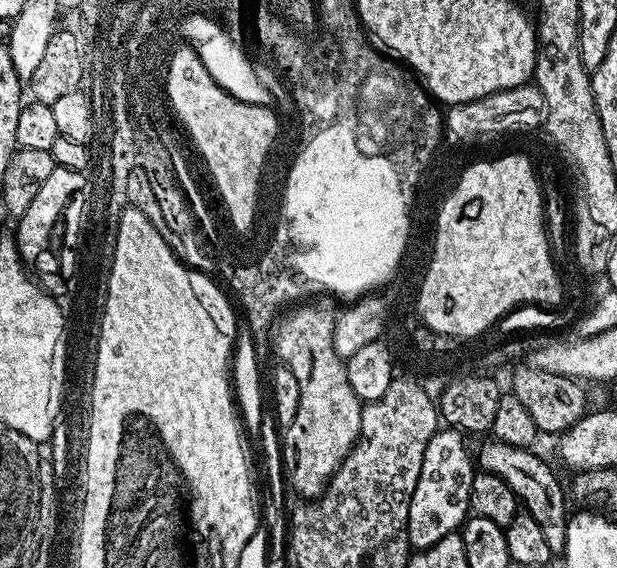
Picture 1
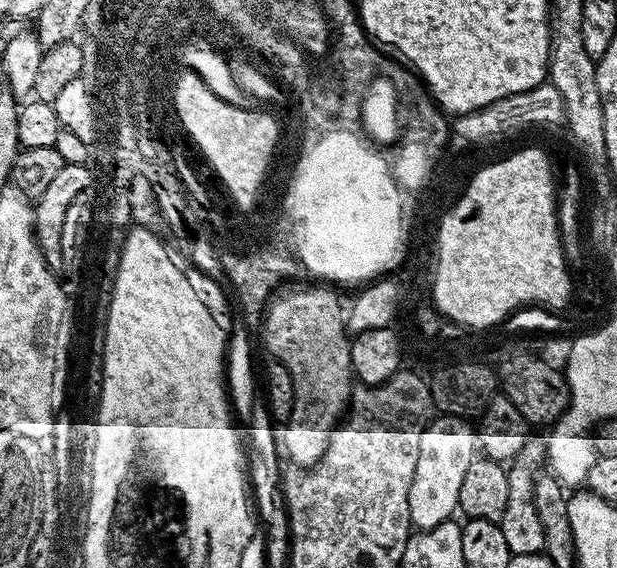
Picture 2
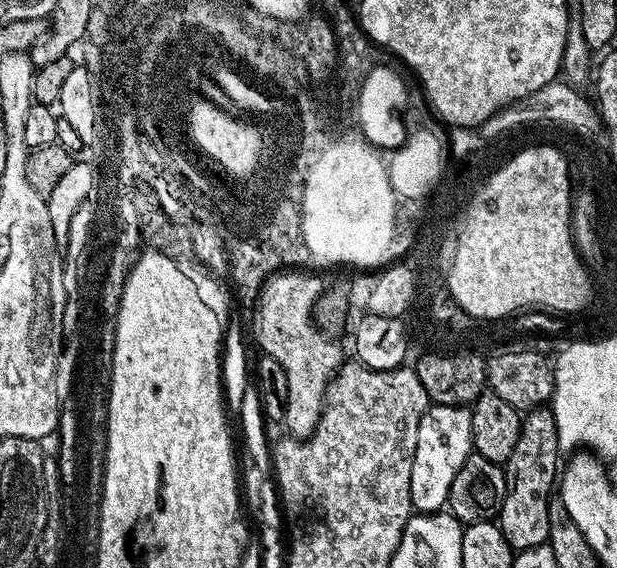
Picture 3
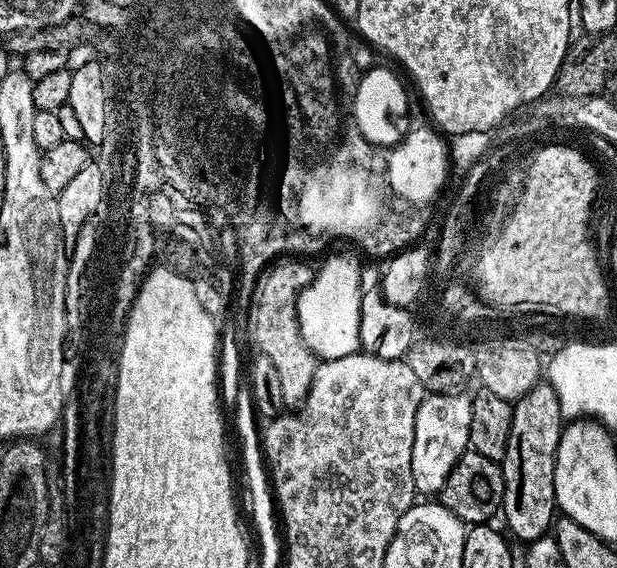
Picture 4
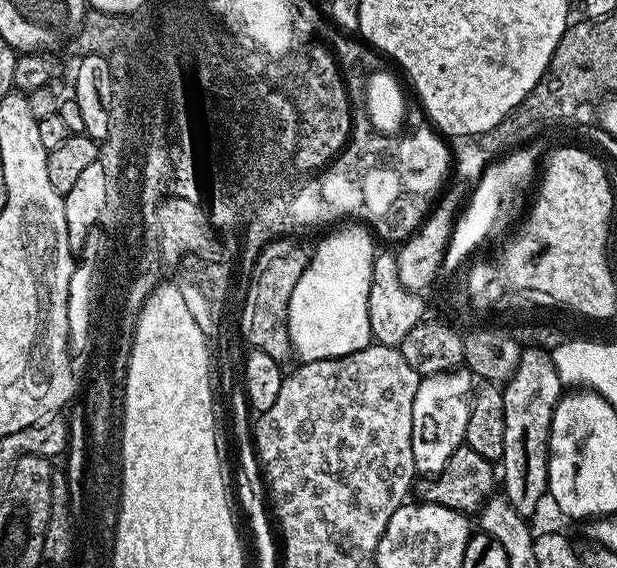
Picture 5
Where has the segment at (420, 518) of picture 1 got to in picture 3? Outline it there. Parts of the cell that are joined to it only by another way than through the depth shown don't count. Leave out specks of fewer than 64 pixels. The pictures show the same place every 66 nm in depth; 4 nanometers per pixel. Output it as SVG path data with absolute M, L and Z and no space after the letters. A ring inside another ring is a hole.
M432 404L424 411L422 422L418 426L418 446L414 450L414 466L410 470L410 498L412 507L417 513L438 512L447 505L450 486L454 486L458 470L462 470L466 458L473 455L473 452L472 414L467 407Z

